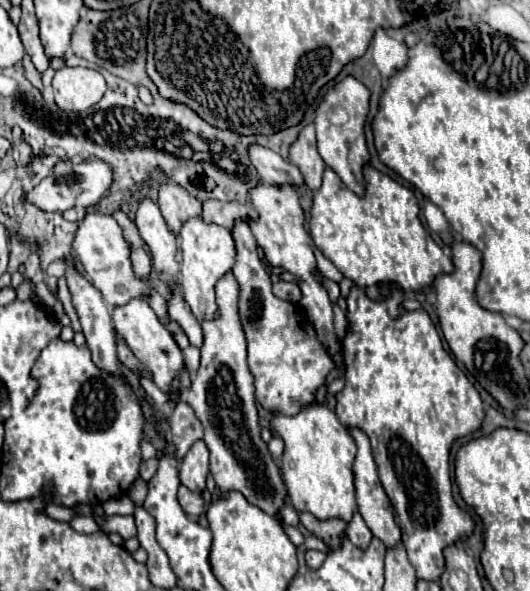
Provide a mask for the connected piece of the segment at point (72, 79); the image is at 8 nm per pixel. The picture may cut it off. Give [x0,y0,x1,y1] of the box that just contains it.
[52,68,106,112]

